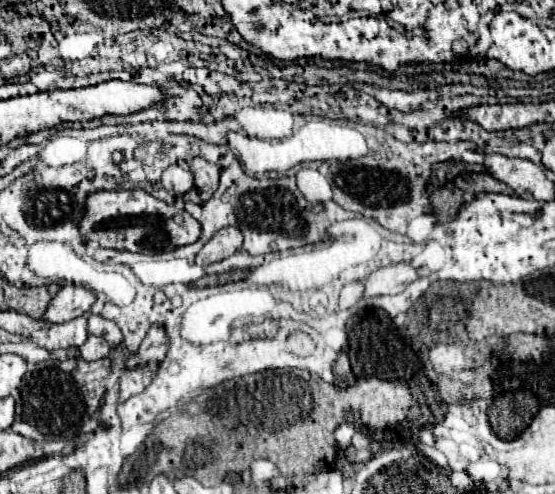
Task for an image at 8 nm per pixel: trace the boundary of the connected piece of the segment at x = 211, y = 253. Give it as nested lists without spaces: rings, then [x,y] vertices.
[[[224,227],[202,247],[202,251],[196,255],[196,263],[198,265],[218,263],[218,261],[230,257],[232,253],[236,253],[240,249],[240,245],[242,245],[240,229]]]

